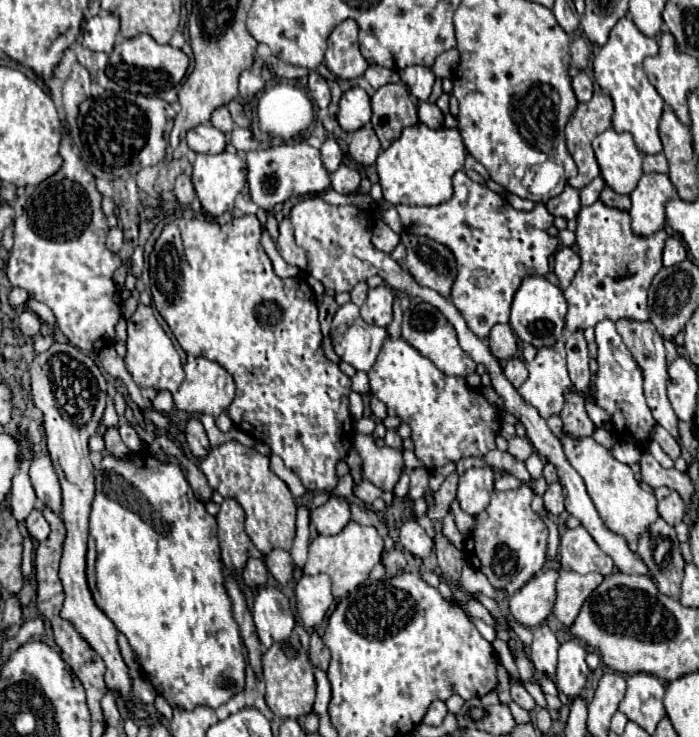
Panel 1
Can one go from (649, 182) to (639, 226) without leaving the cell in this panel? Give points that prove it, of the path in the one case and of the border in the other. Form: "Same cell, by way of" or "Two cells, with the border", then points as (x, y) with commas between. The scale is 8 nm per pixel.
Same cell, by way of (638, 222)

